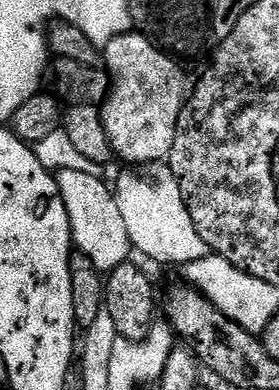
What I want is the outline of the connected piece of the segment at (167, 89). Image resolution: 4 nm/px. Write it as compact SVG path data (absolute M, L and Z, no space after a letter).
M137 31L122 33L115 36L103 47L104 68L111 78L111 88L106 100L100 106L102 126L109 136L110 147L114 156L133 163L135 167L143 167L145 163L166 160L176 141L176 127L180 111L186 105L187 86L180 68L182 66L166 53L161 52L155 45L149 43Z

